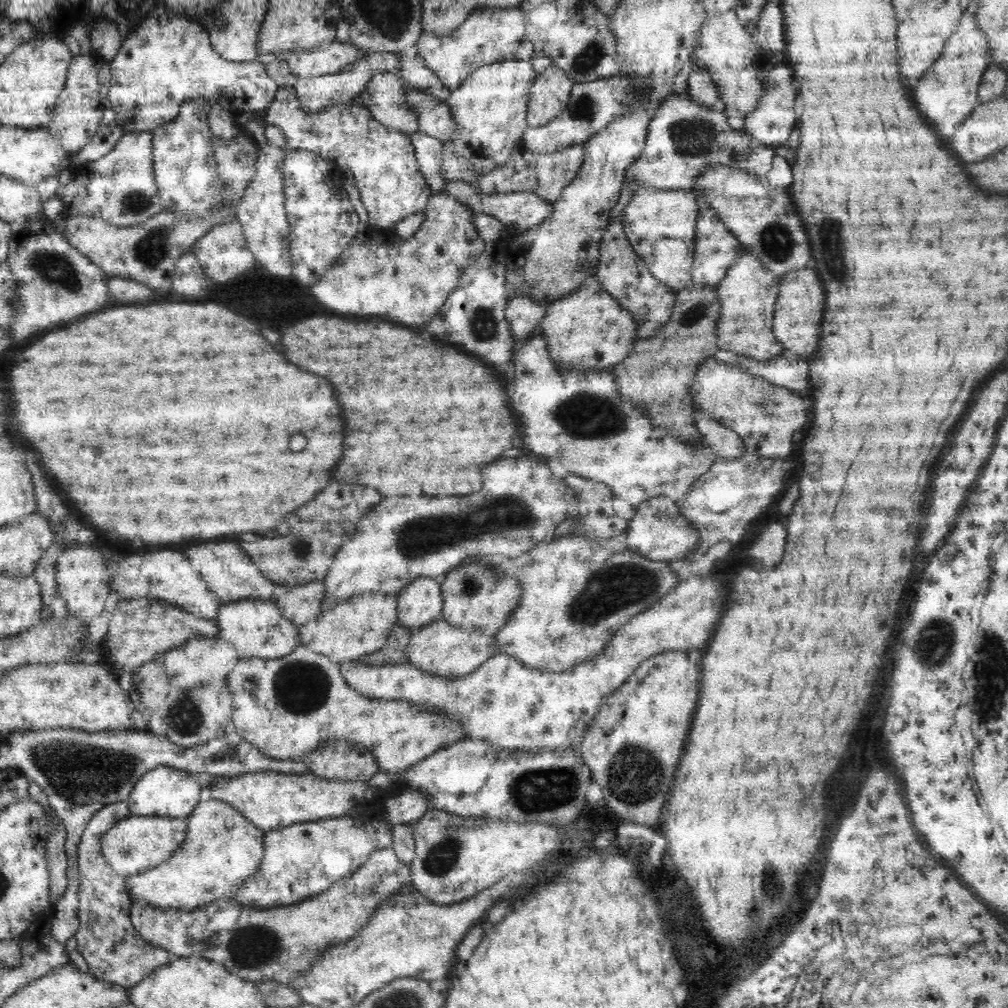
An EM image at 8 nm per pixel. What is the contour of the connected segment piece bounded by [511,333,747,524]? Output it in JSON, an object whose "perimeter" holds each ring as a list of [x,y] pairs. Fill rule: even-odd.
{"perimeter":[[[534,333],[515,350],[515,360],[511,366],[514,372],[512,408],[518,420],[524,422],[524,448],[528,450],[528,454],[532,458],[546,458],[546,462],[558,459],[568,468],[569,473],[609,486],[613,495],[612,509],[627,524],[635,515],[640,502],[664,497],[678,503],[690,492],[694,481],[708,472],[714,460],[740,458],[747,452],[746,445],[737,432],[710,418],[696,406],[696,418],[693,419],[701,434],[698,441],[700,448],[690,448],[688,444],[684,444],[682,437],[654,427],[640,407],[636,407],[632,401],[622,399],[612,370],[586,371],[584,374],[584,371],[560,367],[556,361],[551,360],[546,348],[546,337],[542,333]]]}

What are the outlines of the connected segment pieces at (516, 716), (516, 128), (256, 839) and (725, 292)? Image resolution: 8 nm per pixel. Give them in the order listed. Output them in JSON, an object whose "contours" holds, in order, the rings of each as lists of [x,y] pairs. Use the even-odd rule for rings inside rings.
{"contours":[[[[709,574],[706,576],[690,575],[686,581],[679,581],[679,583],[670,591],[660,598],[660,602],[656,602],[652,608],[648,608],[646,612],[642,614],[636,614],[630,619],[630,622],[626,622],[616,634],[614,638],[608,642],[605,650],[602,654],[598,654],[594,660],[584,662],[578,666],[573,666],[570,670],[564,670],[560,673],[552,673],[548,671],[539,671],[536,669],[531,669],[514,657],[508,656],[506,653],[496,653],[494,656],[486,659],[473,673],[467,674],[465,677],[442,677],[438,675],[433,675],[432,673],[427,673],[418,669],[416,665],[408,663],[404,664],[385,664],[382,666],[372,666],[368,664],[361,663],[356,660],[349,660],[343,663],[339,663],[342,676],[348,681],[348,685],[352,689],[358,691],[366,697],[378,699],[378,700],[403,700],[403,702],[412,703],[414,705],[420,705],[421,707],[426,707],[427,710],[434,710],[436,713],[440,713],[444,719],[454,719],[456,721],[462,721],[462,727],[464,727],[464,736],[482,739],[486,741],[492,747],[502,747],[508,750],[528,750],[532,752],[540,752],[542,749],[546,750],[558,750],[563,751],[564,749],[578,748],[581,745],[582,739],[586,734],[587,726],[589,722],[594,718],[594,715],[598,713],[599,706],[604,702],[605,696],[607,694],[613,693],[614,689],[617,689],[620,685],[623,685],[628,677],[638,668],[638,665],[645,661],[647,658],[653,657],[654,655],[665,653],[666,651],[690,651],[692,648],[694,650],[704,650],[704,646],[708,644],[708,636],[714,634],[714,626],[718,624],[718,618],[722,614],[722,606],[724,606],[724,596],[726,596],[726,588],[722,586],[720,578],[715,575]]],[[[506,59],[479,66],[458,88],[446,92],[444,97],[456,121],[456,134],[454,140],[444,142],[444,153],[464,157],[482,176],[496,165],[503,165],[522,147],[520,140],[528,128],[530,91],[537,74],[529,60]]],[[[204,796],[187,818],[187,836],[182,846],[164,862],[144,874],[128,876],[126,888],[131,899],[142,901],[161,909],[194,910],[210,902],[232,900],[242,882],[256,874],[264,854],[265,831],[254,826],[239,810],[231,804]]],[[[744,250],[741,252],[716,287],[720,299],[720,316],[715,334],[720,349],[758,361],[768,361],[782,354],[784,347],[772,334],[780,278],[768,270],[756,255]]]]}

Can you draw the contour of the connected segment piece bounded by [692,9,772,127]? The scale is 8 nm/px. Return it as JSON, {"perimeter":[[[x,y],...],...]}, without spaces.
{"perimeter":[[[735,9],[724,11],[714,17],[709,17],[702,24],[702,30],[698,34],[698,44],[692,50],[693,61],[698,65],[704,65],[712,80],[718,87],[720,99],[725,104],[725,113],[728,122],[733,127],[739,126],[751,111],[756,110],[762,90],[764,90],[764,78],[772,70],[766,60],[768,54],[761,46],[753,41],[748,29],[738,21]]]}

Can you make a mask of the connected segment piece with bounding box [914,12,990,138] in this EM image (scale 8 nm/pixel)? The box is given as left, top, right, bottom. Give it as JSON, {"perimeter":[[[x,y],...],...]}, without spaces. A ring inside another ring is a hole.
{"perimeter":[[[964,12],[960,17],[958,28],[950,35],[946,41],[945,49],[926,70],[922,80],[918,82],[914,90],[914,102],[918,112],[924,116],[928,126],[940,136],[940,138],[952,138],[958,126],[968,118],[968,114],[979,104],[978,90],[984,72],[990,64],[990,53],[988,52],[988,42],[986,33],[978,28],[978,22],[974,14]]]}

